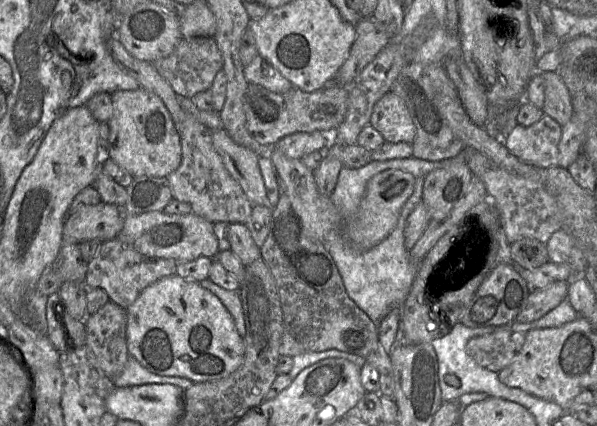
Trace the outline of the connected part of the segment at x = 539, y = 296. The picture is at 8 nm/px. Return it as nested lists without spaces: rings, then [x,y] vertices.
[[[559,281],[541,290],[533,290],[524,309],[515,321],[522,323],[539,319],[567,299],[569,281]]]

